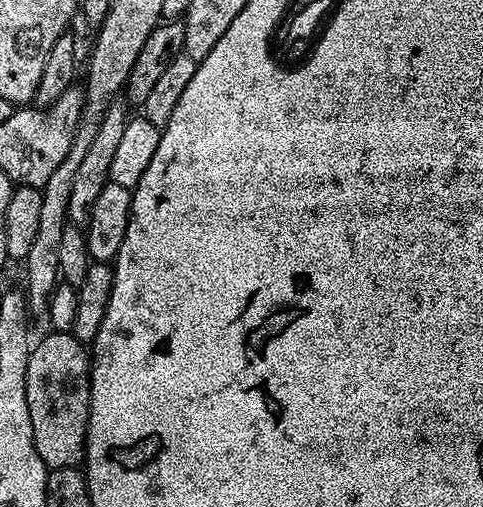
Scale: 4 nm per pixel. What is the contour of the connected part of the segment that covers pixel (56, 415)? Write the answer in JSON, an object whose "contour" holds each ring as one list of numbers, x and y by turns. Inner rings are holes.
{"contour":[[50,332,47,338,33,343,28,360,28,376,24,388,28,392,28,416,32,416,32,440,40,460,50,470,77,467,86,456,86,429,90,415,90,360,87,347,70,332]]}

